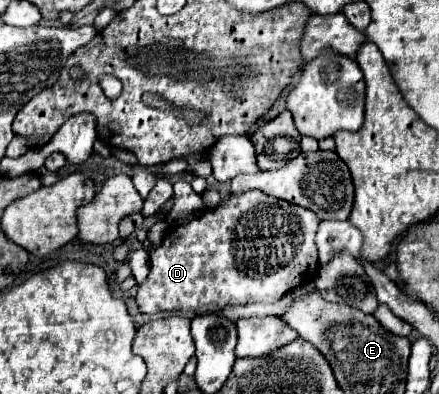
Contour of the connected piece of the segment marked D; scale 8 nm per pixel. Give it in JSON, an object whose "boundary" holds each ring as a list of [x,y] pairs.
{"boundary":[[[249,190],[239,196],[227,194],[219,208],[205,210],[199,218],[169,230],[163,238],[163,244],[151,252],[151,272],[137,292],[139,310],[143,314],[207,314],[219,312],[227,306],[275,302],[285,292],[311,282],[317,276],[317,226],[319,218],[313,214],[313,210],[267,196],[261,190]]]}

